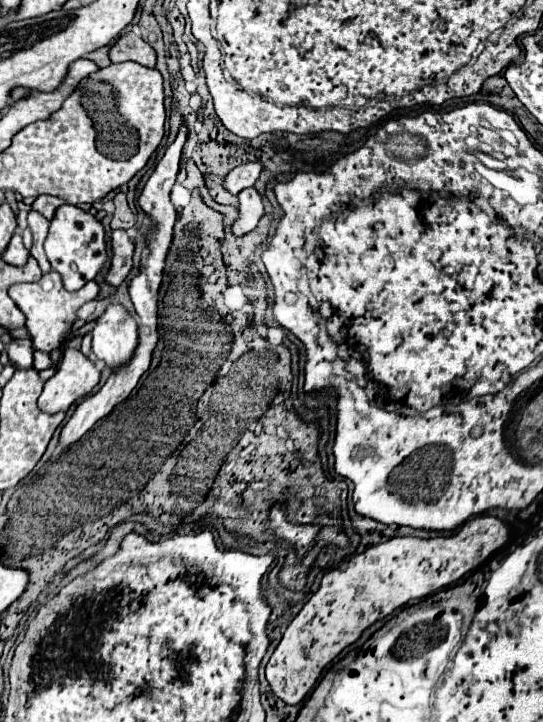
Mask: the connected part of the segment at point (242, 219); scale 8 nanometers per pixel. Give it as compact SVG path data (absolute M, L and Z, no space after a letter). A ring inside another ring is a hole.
M254 187L242 191L238 195L238 217L232 223L232 233L236 237L250 233L258 225L258 219L262 215L264 215L264 205L260 201L258 191Z

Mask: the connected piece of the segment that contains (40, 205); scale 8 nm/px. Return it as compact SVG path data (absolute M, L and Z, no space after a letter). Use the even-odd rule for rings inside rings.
M42 195L42 197L38 197L38 199L34 201L32 209L34 209L34 211L38 211L40 215L44 215L48 221L52 221L52 219L54 219L56 209L58 209L58 207L62 207L62 205L66 205L66 201L58 199L58 197L46 197L46 195Z

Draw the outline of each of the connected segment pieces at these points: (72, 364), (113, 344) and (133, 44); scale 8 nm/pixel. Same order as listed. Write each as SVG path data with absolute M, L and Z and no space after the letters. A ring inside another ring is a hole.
M66 347L60 369L46 381L44 391L38 397L38 407L46 413L68 411L76 399L90 395L98 381L100 369L82 351Z
M112 303L98 317L92 329L92 350L106 367L124 365L138 345L136 319L120 305Z
M124 33L116 39L116 43L110 47L108 57L112 63L122 63L122 61L136 61L144 67L154 67L156 65L156 53L154 49L142 41L134 33Z

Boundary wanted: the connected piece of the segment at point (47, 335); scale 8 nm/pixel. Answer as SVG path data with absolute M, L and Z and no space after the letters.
M56 271L42 275L40 281L10 287L12 301L18 303L20 311L26 317L26 331L30 333L32 347L38 351L44 351L44 353L50 353L52 349L56 349L60 345L60 339L64 337L66 331L70 331L70 325L76 321L76 311L80 309L80 305L96 299L96 295L98 295L98 285L94 281L86 283L78 291L66 291L62 287L62 279Z

